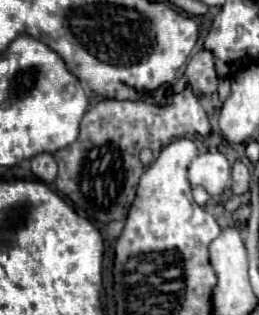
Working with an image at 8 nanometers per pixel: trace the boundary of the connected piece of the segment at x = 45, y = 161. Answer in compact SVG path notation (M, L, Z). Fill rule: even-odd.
M41 153L41 155L31 159L31 171L33 171L33 175L37 179L51 185L55 181L55 177L57 177L57 163L55 163L51 153Z

